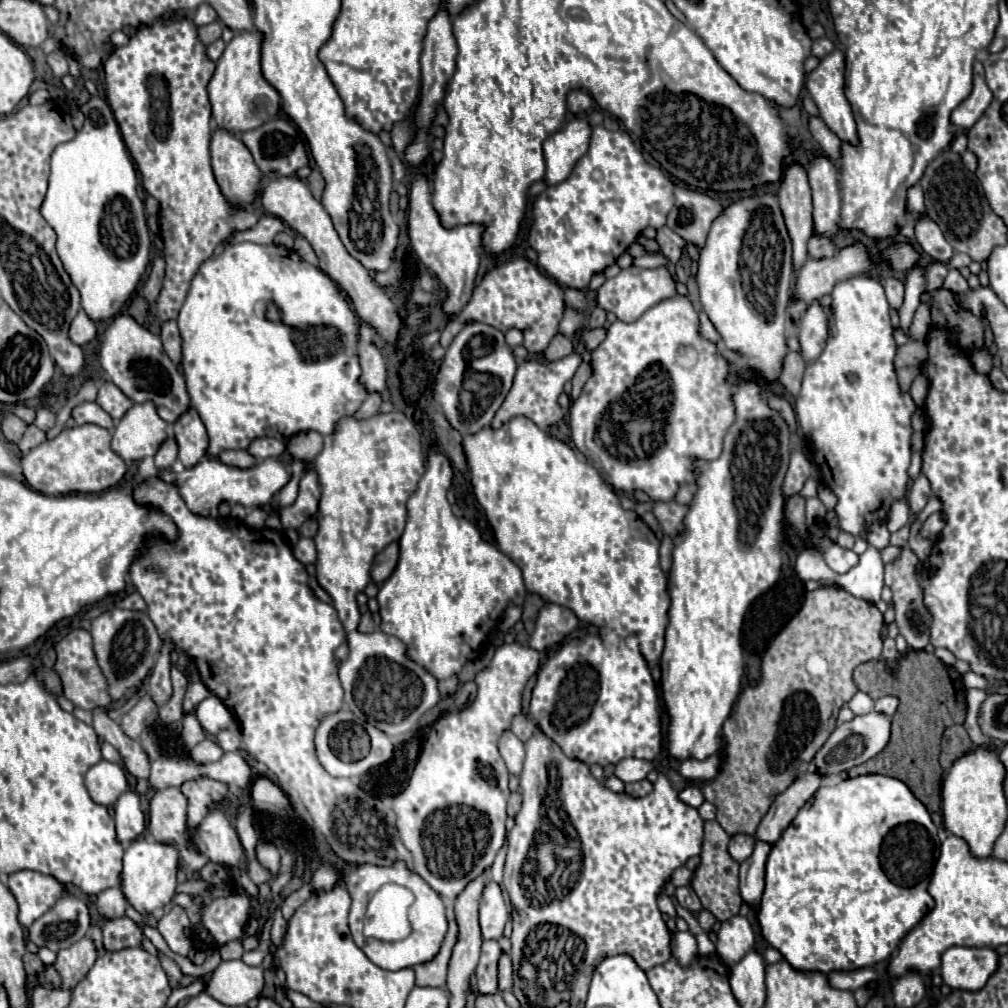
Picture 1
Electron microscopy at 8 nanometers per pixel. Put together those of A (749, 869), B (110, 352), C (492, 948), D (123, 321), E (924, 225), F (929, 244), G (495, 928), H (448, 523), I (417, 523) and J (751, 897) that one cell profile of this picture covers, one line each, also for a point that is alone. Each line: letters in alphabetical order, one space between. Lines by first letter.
A J
B D
C
E F
G
H I

